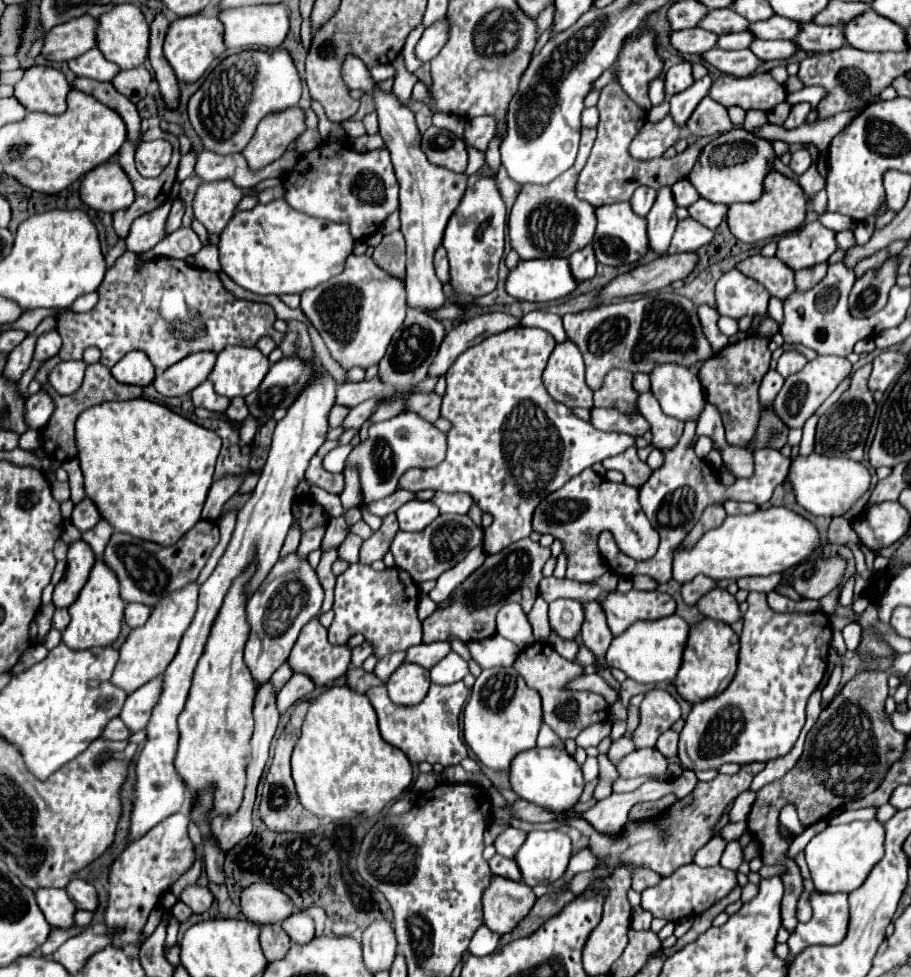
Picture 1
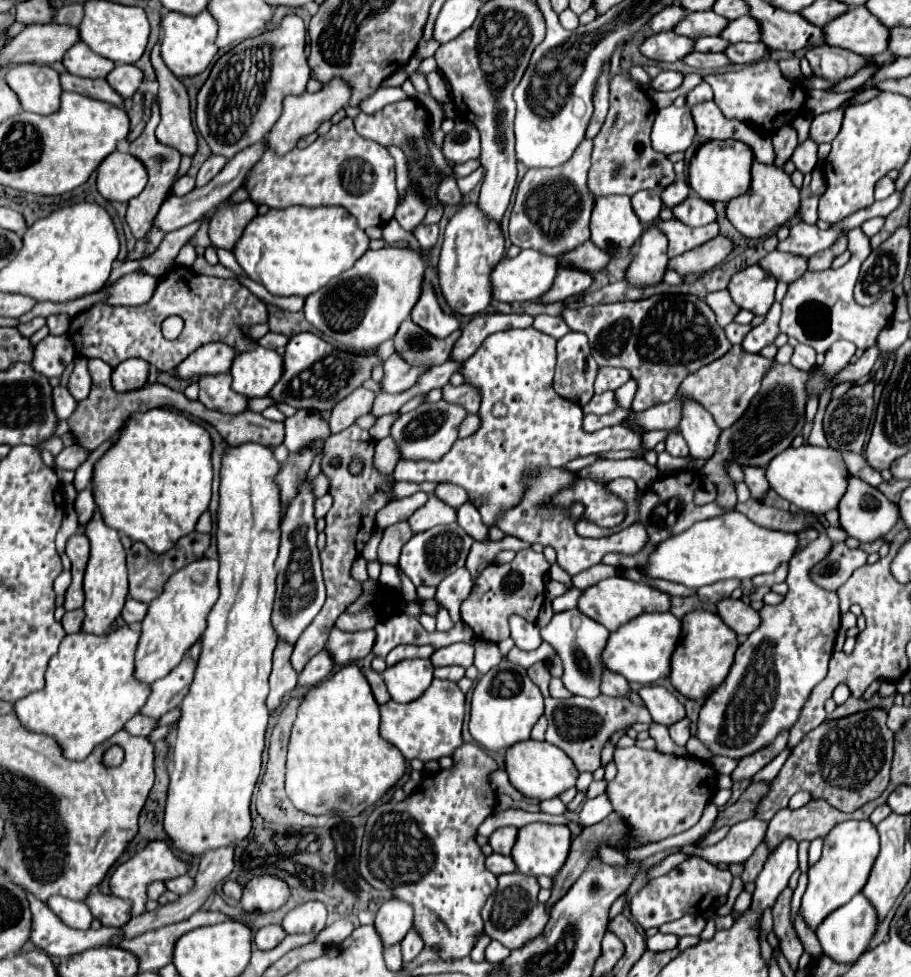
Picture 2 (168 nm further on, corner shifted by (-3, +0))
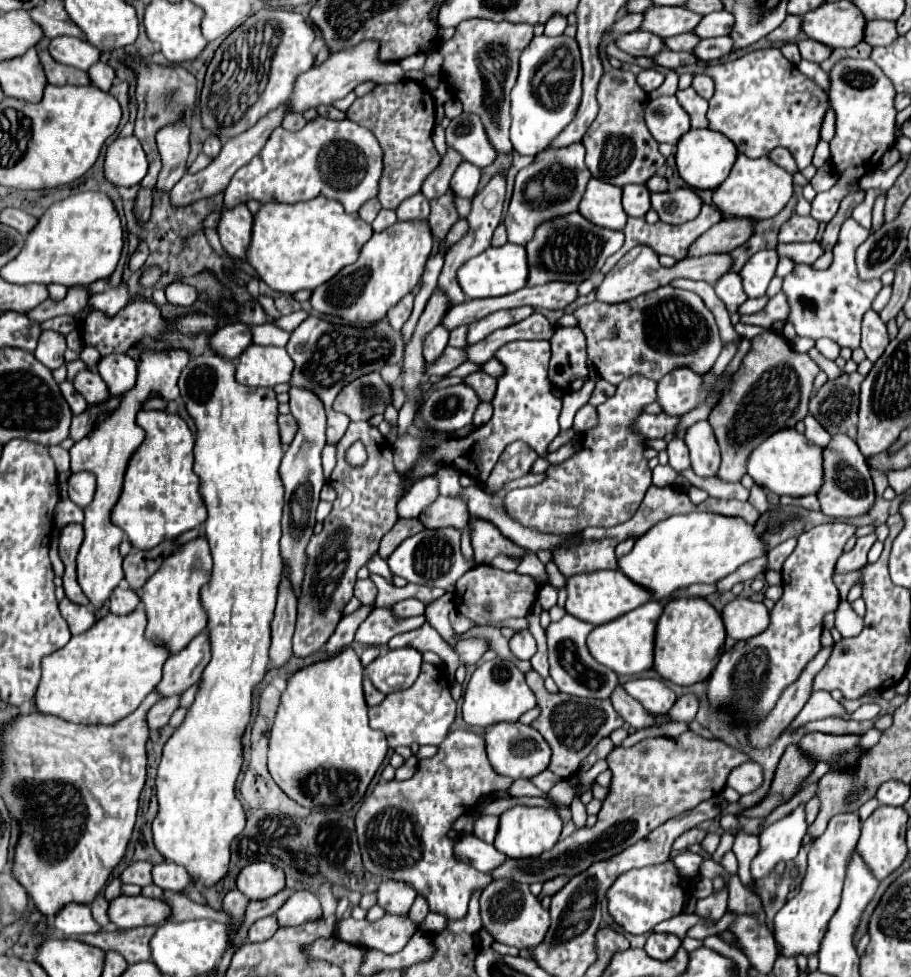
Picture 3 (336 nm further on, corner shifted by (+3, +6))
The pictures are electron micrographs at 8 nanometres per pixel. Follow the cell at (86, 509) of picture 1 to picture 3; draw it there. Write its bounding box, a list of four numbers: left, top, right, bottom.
[68,471,96,507]

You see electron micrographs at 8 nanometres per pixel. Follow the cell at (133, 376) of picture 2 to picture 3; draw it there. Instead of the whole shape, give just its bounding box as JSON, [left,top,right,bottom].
[96,355,136,397]

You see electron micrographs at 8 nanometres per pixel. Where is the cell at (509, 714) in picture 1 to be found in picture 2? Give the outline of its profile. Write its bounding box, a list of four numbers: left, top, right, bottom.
[470,659,544,753]

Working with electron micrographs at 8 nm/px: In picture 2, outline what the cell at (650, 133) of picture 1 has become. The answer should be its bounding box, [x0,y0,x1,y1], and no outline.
[652,107,696,155]

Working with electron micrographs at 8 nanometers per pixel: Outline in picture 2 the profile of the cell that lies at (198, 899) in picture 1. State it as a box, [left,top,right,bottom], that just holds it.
[166,875,194,895]

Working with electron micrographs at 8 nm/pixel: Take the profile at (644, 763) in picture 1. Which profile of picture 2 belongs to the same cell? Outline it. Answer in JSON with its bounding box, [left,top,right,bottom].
[606,747,716,847]

